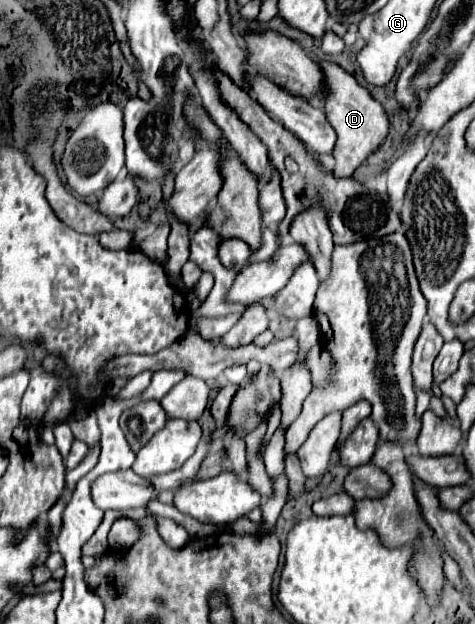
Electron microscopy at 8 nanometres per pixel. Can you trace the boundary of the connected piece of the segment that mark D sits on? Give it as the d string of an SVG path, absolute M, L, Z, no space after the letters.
M318 59L316 61L320 71L322 71L322 85L324 85L324 93L320 95L320 101L324 105L328 123L332 125L332 129L338 135L338 141L334 145L332 157L334 157L334 177L350 177L354 173L354 169L382 143L382 139L388 133L388 117L382 109L382 105L378 101L374 101L370 97L370 93L358 85L358 81L344 71L338 63L326 61L326 59Z

